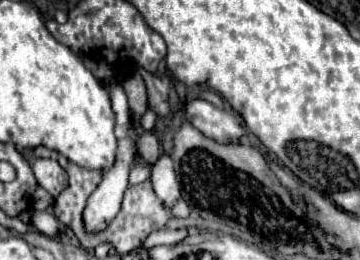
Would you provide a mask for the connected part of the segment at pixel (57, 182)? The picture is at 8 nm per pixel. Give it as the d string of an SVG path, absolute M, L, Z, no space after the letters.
M35 159L31 163L33 175L37 177L37 183L47 189L53 197L57 197L67 187L67 173L63 167L53 159Z

